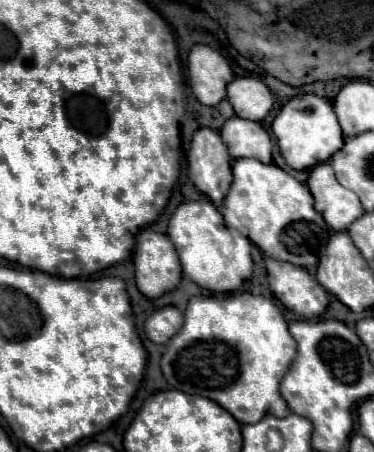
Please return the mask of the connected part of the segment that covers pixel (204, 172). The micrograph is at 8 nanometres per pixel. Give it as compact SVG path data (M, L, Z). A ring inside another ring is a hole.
M207 127L197 129L187 152L187 161L193 185L219 207L233 181L231 157L221 143L219 133Z

